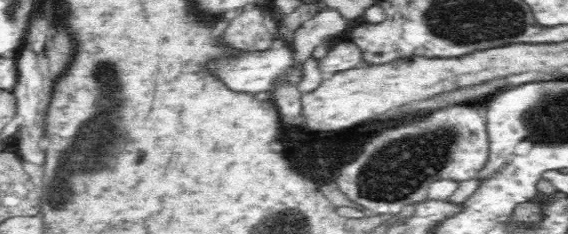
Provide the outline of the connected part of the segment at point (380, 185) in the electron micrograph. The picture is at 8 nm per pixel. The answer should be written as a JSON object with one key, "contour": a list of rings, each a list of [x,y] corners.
{"contour":[[[499,78],[491,84],[485,82],[439,93],[382,114],[379,118],[381,124],[389,120],[403,120],[403,124],[389,126],[367,138],[357,156],[341,166],[335,184],[341,193],[369,215],[401,214],[403,206],[421,202],[427,187],[435,180],[458,182],[456,191],[446,198],[446,202],[462,205],[484,181],[479,174],[486,168],[490,152],[485,120],[475,108],[459,104],[481,98],[491,90],[493,94],[507,90],[511,84],[513,82],[509,78]]]}

